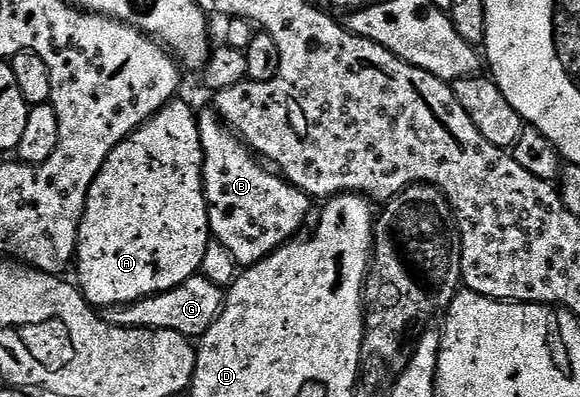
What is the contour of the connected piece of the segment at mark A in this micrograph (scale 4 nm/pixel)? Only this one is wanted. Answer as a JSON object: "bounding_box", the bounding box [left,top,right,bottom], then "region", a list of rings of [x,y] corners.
{"bounding_box":[75,100,211,308],"region":[[[174,100],[165,105],[163,109],[144,122],[135,133],[126,138],[113,149],[107,156],[103,168],[95,176],[95,180],[89,189],[89,195],[85,201],[85,211],[81,217],[81,227],[77,237],[77,252],[75,255],[75,267],[77,266],[77,278],[79,289],[84,294],[89,305],[94,308],[107,306],[124,306],[127,302],[138,302],[140,298],[149,298],[152,294],[162,294],[179,284],[183,284],[189,278],[194,277],[200,271],[203,264],[203,256],[208,254],[211,245],[209,232],[209,206],[205,203],[205,185],[203,184],[203,148],[199,136],[199,124],[197,123],[198,111],[192,110],[182,100]]]}

